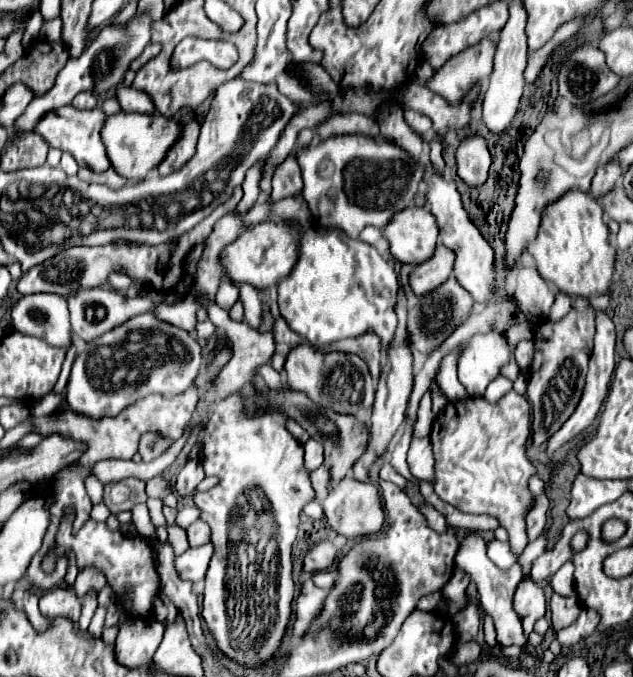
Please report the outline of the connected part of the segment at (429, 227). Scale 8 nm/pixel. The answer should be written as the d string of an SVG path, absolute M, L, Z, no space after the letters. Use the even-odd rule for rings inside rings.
M423 207L403 209L403 213L395 213L395 221L391 221L385 231L391 243L391 253L401 263L419 265L431 259L439 243L437 221Z

